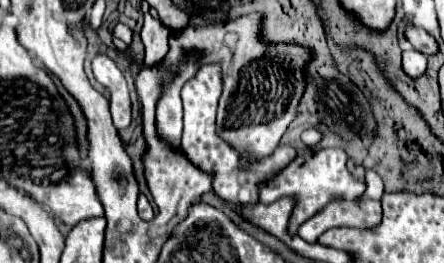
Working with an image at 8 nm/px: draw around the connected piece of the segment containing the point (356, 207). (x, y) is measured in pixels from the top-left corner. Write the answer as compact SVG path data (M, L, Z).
M357 197L353 201L335 199L333 203L323 207L323 211L307 219L303 227L299 227L299 237L303 237L307 243L317 243L317 237L331 227L339 227L343 223L351 227L353 225L371 227L377 225L379 219L381 219L381 201L363 197Z

